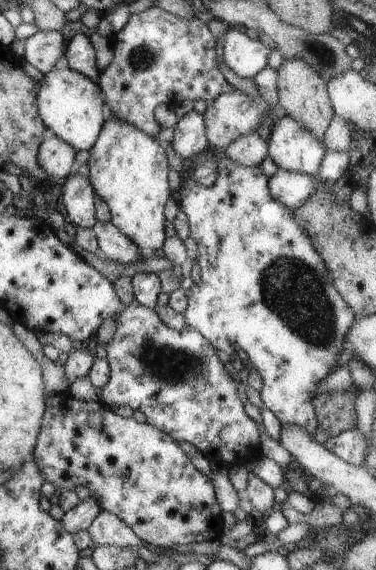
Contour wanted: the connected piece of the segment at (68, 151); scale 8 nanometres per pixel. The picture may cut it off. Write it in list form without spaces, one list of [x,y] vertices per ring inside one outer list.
[[[56,135],[43,140],[39,146],[39,165],[49,176],[49,181],[54,182],[60,178],[66,178],[72,172],[74,157],[78,151],[67,145]]]

